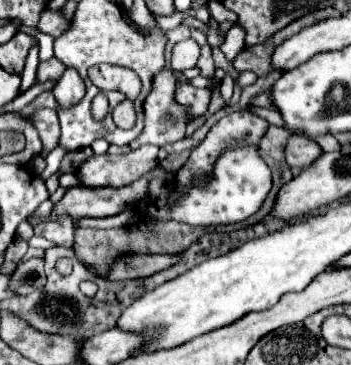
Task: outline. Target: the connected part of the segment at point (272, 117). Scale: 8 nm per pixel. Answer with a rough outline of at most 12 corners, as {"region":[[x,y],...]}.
{"region":[[250,108],[258,112],[274,126],[284,126],[284,120],[278,112],[264,108]]}

